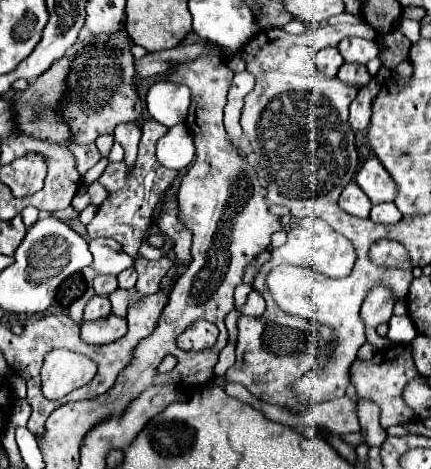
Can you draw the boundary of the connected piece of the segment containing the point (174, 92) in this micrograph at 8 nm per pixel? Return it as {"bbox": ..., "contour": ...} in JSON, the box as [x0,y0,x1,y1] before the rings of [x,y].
{"bbox":[145,82,189,128],"contour":[[[155,82],[145,96],[147,112],[159,124],[173,128],[187,118],[189,110],[189,90],[173,82]]]}

